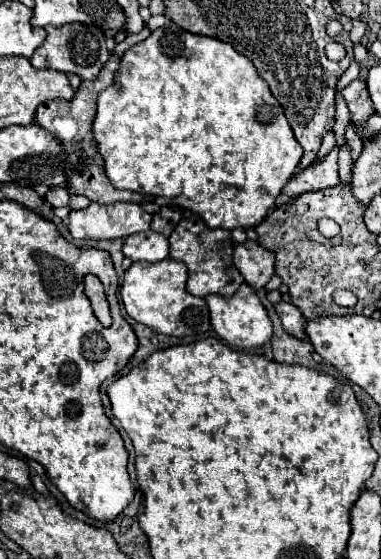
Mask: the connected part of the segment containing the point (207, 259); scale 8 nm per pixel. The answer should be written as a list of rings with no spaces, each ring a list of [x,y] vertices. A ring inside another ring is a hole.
[[[189,216],[183,218],[173,234],[169,236],[171,250],[169,258],[181,260],[189,268],[189,280],[187,280],[187,290],[193,296],[207,296],[207,294],[221,294],[221,296],[233,296],[239,286],[245,282],[241,272],[233,266],[231,252],[233,252],[233,240],[229,230],[211,230],[199,216]]]

